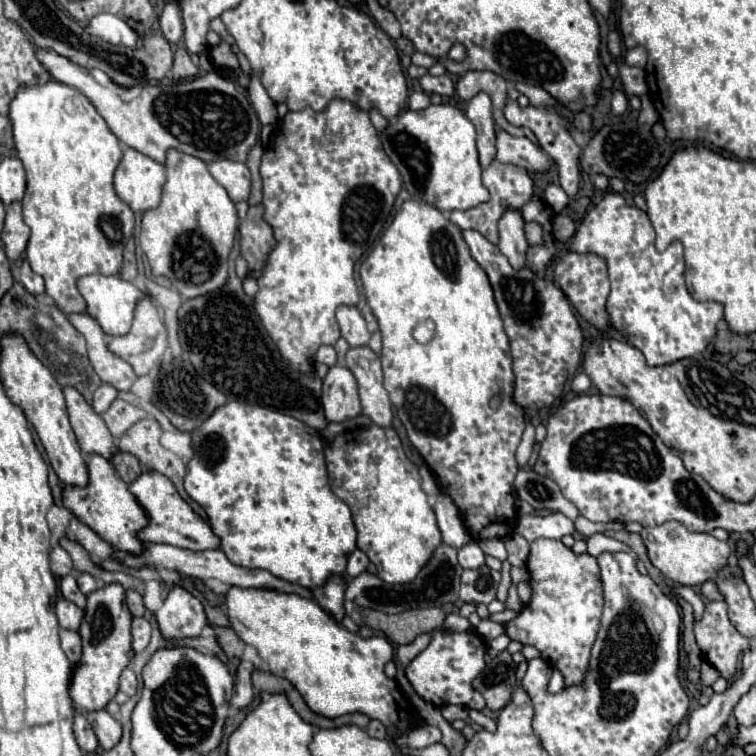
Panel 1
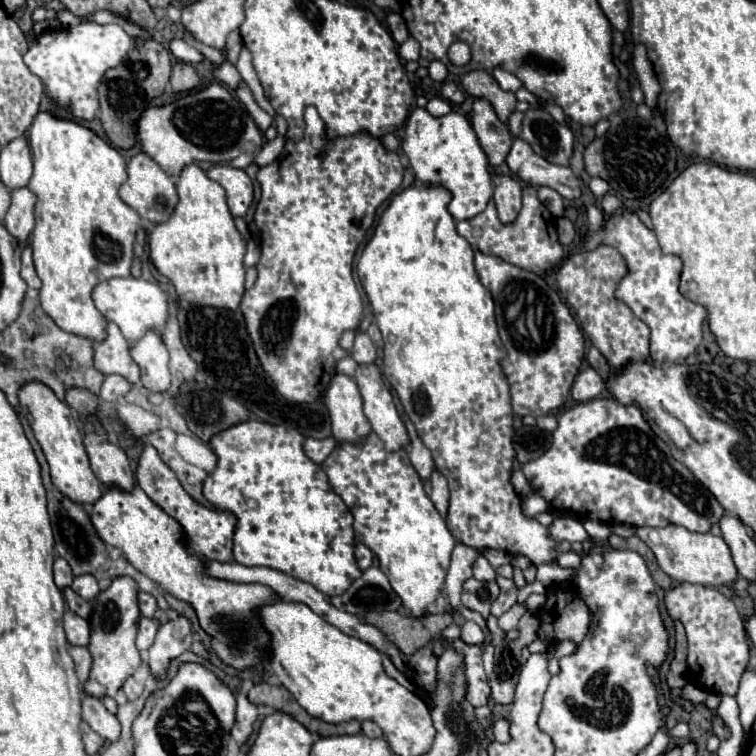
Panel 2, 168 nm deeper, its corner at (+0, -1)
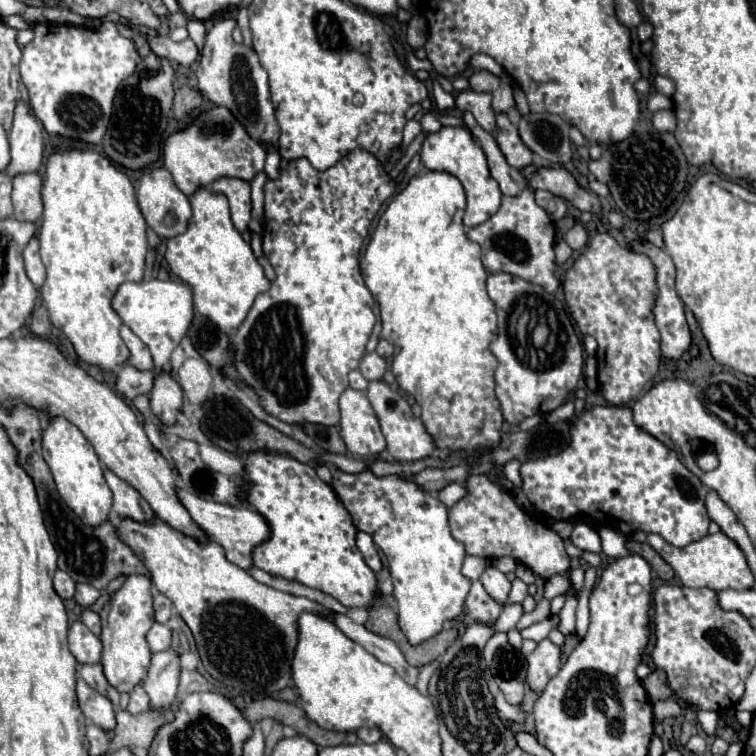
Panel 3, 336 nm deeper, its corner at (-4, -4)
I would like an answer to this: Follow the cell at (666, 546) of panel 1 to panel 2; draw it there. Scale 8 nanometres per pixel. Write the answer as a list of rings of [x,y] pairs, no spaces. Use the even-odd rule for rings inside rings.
[[[666,525],[660,529],[640,527],[636,535],[652,549],[658,567],[670,575],[676,583],[698,583],[698,585],[732,585],[736,581],[736,565],[732,561],[730,549],[722,537],[712,533],[692,533],[680,525]]]

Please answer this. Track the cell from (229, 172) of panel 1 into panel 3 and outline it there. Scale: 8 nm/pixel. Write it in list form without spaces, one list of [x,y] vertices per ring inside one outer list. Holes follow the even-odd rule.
[[[220,178],[210,184],[210,190],[216,194],[224,194],[228,198],[230,214],[232,214],[232,222],[234,222],[236,230],[238,232],[248,230],[250,212],[252,212],[250,184],[244,180],[238,180],[238,178]]]

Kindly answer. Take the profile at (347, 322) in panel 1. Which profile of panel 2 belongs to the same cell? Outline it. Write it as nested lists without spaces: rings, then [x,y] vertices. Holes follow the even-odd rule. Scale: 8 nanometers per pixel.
[[[356,329],[356,339],[354,339],[354,347],[352,347],[352,357],[356,363],[372,363],[376,359],[378,351],[374,347],[374,343],[370,341],[368,333]]]

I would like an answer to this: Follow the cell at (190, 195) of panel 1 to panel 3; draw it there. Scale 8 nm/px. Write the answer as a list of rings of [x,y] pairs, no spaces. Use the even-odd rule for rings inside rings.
[[[200,188],[190,198],[190,204],[194,214],[188,230],[168,240],[166,262],[182,282],[190,284],[194,292],[194,310],[230,334],[244,322],[256,296],[268,290],[270,280],[264,276],[264,268],[252,254],[250,244],[246,244],[232,226],[228,200],[222,194]]]

